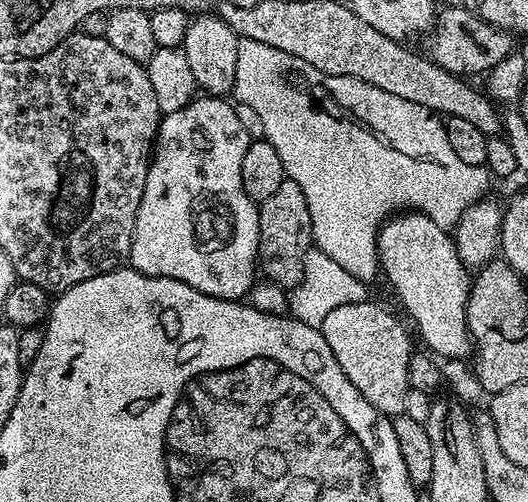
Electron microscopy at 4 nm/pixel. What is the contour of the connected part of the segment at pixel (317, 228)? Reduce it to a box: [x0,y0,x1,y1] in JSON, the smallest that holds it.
[233,38,489,283]

